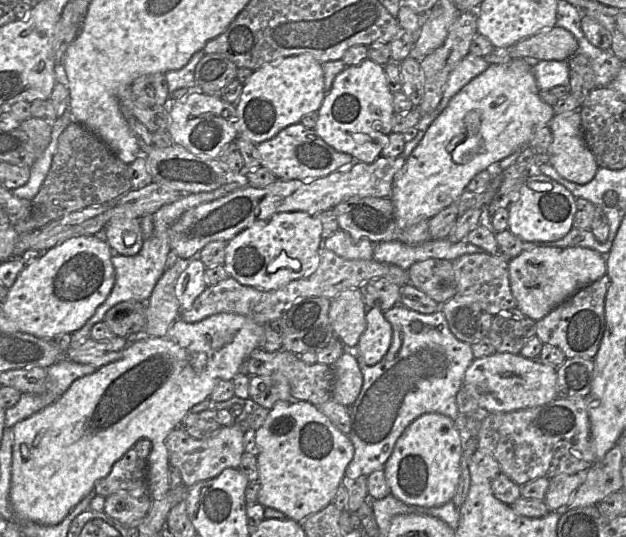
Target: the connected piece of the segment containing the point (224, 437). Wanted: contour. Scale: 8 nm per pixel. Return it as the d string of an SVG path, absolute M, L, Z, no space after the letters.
M240 424L222 427L215 435L207 439L195 439L185 431L176 427L167 437L168 460L171 466L176 467L187 488L196 483L217 477L226 468L237 468L244 454L245 431Z

